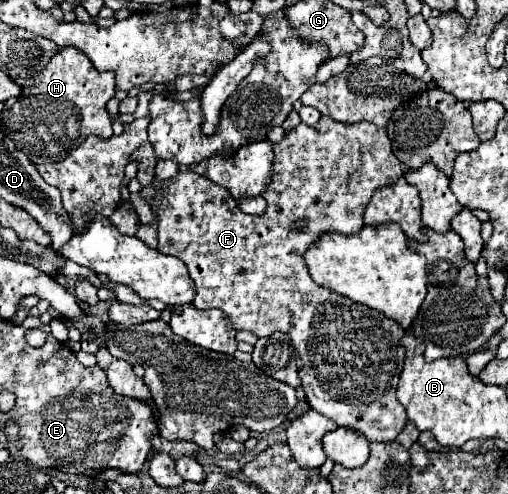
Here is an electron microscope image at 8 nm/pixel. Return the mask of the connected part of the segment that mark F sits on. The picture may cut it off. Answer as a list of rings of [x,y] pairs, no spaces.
[[[322,116],[314,126],[298,124],[296,128],[288,130],[286,136],[278,144],[274,144],[274,152],[276,152],[276,164],[274,164],[274,170],[272,170],[272,186],[266,192],[262,193],[262,197],[266,198],[266,204],[268,204],[266,212],[262,216],[244,214],[238,208],[238,202],[230,196],[230,192],[224,186],[214,184],[212,180],[200,176],[200,174],[194,174],[194,172],[186,170],[186,172],[178,172],[178,176],[174,176],[172,180],[164,180],[160,184],[164,188],[164,194],[160,194],[160,204],[156,206],[156,214],[158,214],[158,238],[160,238],[158,250],[164,252],[164,254],[174,254],[174,256],[178,256],[186,264],[186,268],[190,272],[190,278],[196,284],[196,296],[194,296],[194,302],[192,302],[196,308],[220,308],[230,318],[230,322],[232,322],[232,326],[236,330],[250,330],[256,336],[266,336],[266,334],[272,334],[276,330],[286,332],[290,336],[290,340],[292,340],[292,344],[296,348],[296,360],[298,360],[302,388],[306,392],[306,400],[308,400],[308,404],[310,404],[312,410],[316,410],[322,416],[334,420],[340,428],[358,432],[368,442],[392,442],[392,440],[396,440],[396,436],[402,432],[402,428],[406,424],[404,406],[396,400],[396,384],[398,384],[398,376],[400,376],[402,364],[404,364],[404,346],[400,344],[400,340],[404,336],[404,330],[394,320],[388,320],[380,312],[376,312],[372,308],[364,308],[364,306],[360,306],[360,304],[356,304],[356,302],[352,302],[352,300],[348,300],[348,298],[344,298],[340,294],[334,294],[332,290],[326,290],[326,288],[314,284],[312,280],[308,280],[310,276],[306,274],[304,252],[322,234],[332,234],[332,232],[338,232],[338,234],[344,234],[344,236],[358,234],[362,230],[362,226],[364,226],[364,216],[362,214],[364,214],[364,208],[366,208],[368,200],[372,198],[372,194],[378,188],[390,186],[390,184],[394,184],[396,180],[400,180],[404,176],[402,162],[394,156],[390,140],[388,140],[384,128],[378,128],[372,122],[340,124],[340,122],[336,122],[332,118],[326,118],[326,116]]]

